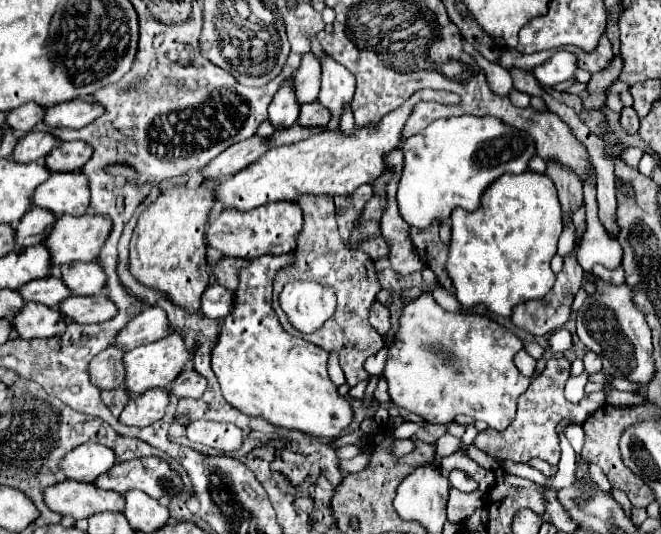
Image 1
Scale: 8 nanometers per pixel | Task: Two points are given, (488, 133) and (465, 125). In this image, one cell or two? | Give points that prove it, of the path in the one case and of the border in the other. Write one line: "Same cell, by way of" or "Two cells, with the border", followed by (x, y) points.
Same cell, by way of (487, 134), (473, 129)

